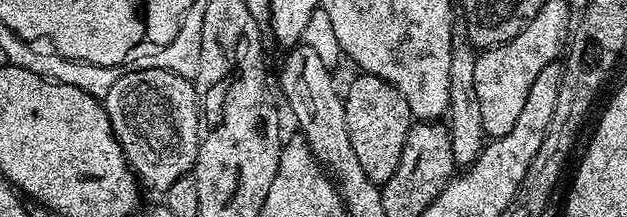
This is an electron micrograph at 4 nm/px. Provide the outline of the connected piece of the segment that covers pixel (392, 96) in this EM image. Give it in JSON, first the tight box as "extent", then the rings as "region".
{"extent":[344,74,412,186],"region":[[[358,74],[344,88],[344,103],[348,138],[356,159],[372,183],[379,186],[386,184],[400,166],[400,154],[404,154],[404,142],[412,123],[410,107],[408,102],[404,102],[404,94],[400,94],[396,86],[384,82],[384,78]]]}

